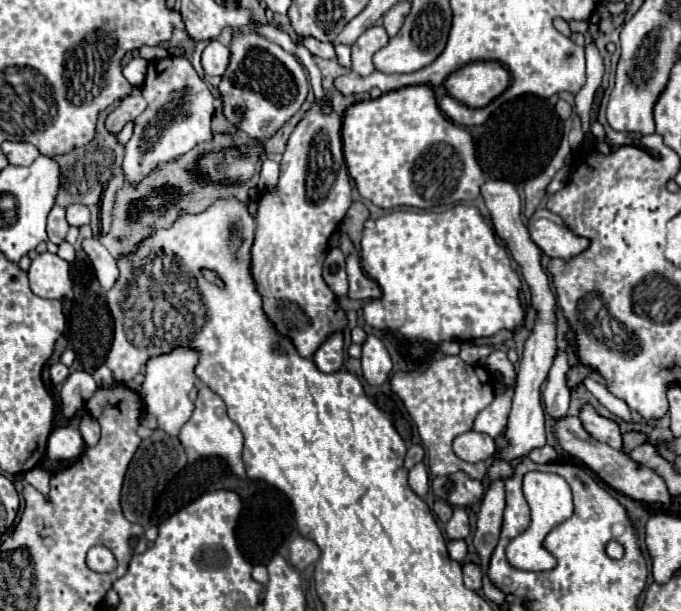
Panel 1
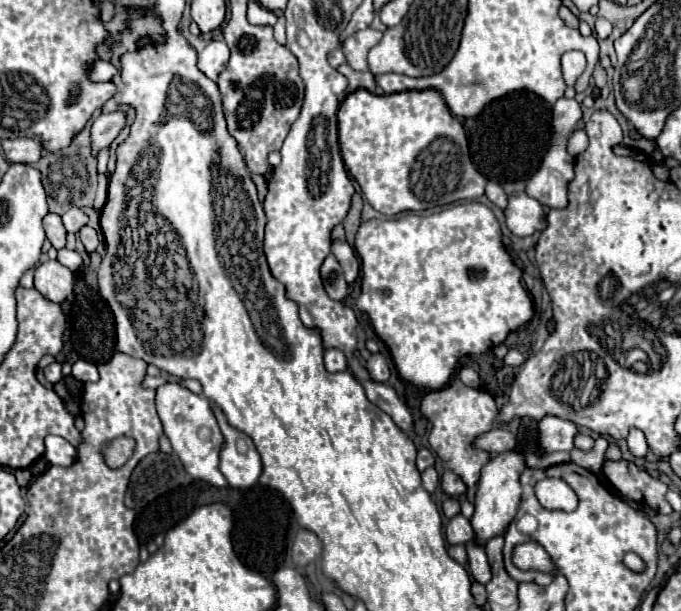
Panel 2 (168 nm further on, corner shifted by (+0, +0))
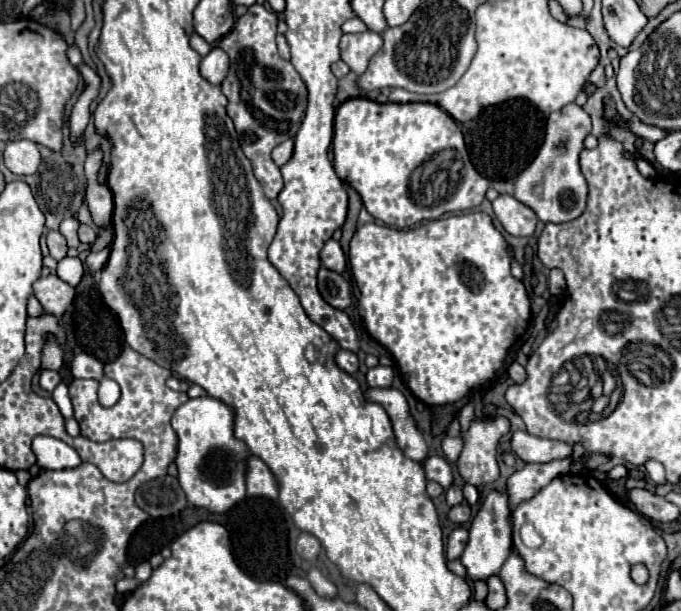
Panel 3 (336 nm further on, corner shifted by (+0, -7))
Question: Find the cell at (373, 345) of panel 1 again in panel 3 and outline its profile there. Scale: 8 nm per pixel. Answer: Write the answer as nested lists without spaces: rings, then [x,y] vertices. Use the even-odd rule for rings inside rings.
[[[375,366],[367,372],[367,386],[369,388],[389,388],[393,382],[393,368]]]

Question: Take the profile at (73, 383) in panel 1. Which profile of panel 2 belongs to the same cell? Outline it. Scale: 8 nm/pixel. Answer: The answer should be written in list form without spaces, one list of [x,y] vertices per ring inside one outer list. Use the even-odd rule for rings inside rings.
[[[77,361],[73,363],[73,377],[77,381],[97,381],[99,379],[99,373],[97,373],[97,367],[93,363],[87,363],[87,361]]]

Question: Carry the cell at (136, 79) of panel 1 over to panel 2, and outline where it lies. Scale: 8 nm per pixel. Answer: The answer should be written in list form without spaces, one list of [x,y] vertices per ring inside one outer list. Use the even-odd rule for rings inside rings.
[[[97,61],[91,71],[93,81],[111,81],[117,75],[117,67],[113,67],[109,61]]]

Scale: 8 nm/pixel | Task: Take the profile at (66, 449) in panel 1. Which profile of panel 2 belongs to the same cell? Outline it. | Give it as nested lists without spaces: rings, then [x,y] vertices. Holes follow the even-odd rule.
[[[47,435],[45,437],[45,457],[51,465],[61,465],[61,467],[67,467],[75,461],[75,447],[59,437],[59,435]]]

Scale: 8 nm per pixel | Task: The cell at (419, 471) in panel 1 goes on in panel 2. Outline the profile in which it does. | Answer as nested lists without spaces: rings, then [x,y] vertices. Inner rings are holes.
[[[431,467],[431,469],[425,469],[425,471],[421,473],[421,481],[423,481],[423,489],[425,489],[427,493],[433,493],[435,487],[437,487],[439,475],[437,475],[437,471]]]

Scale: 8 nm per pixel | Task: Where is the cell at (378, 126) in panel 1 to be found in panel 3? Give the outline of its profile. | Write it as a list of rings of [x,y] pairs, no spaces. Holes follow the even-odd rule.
[[[351,98],[343,102],[335,114],[333,166],[337,176],[359,192],[367,212],[393,228],[407,228],[421,220],[435,220],[445,212],[477,208],[485,200],[489,188],[489,180],[473,168],[455,120],[437,104],[425,102],[379,104],[369,98]]]

